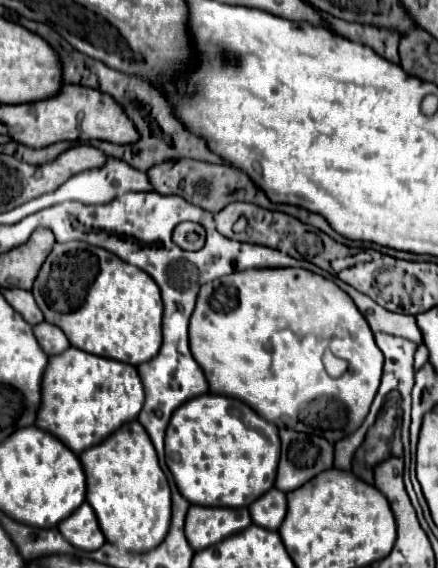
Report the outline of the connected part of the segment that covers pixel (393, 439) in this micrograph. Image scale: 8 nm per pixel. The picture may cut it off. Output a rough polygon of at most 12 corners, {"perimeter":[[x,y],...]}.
{"perimeter":[[391,391],[361,449],[353,473],[373,483],[373,467],[401,457],[401,395]]}

